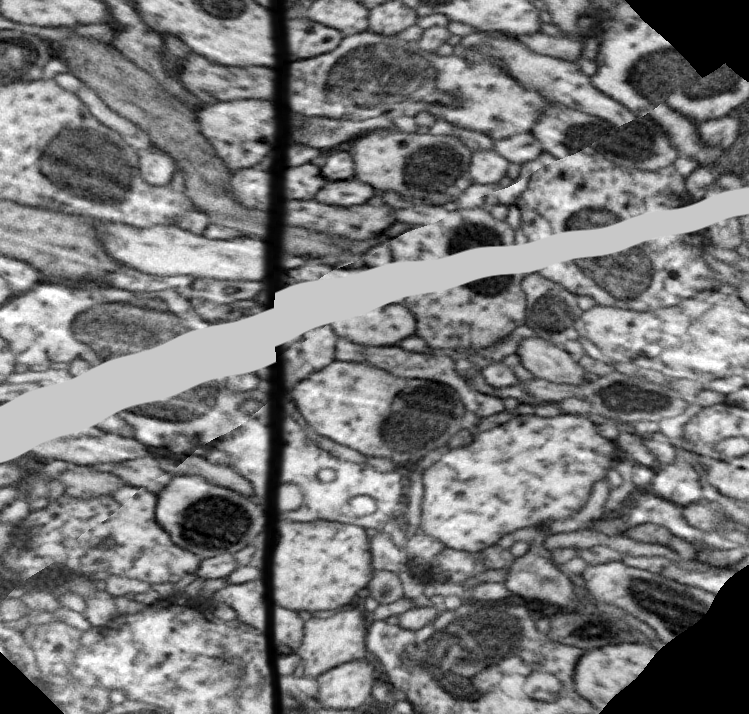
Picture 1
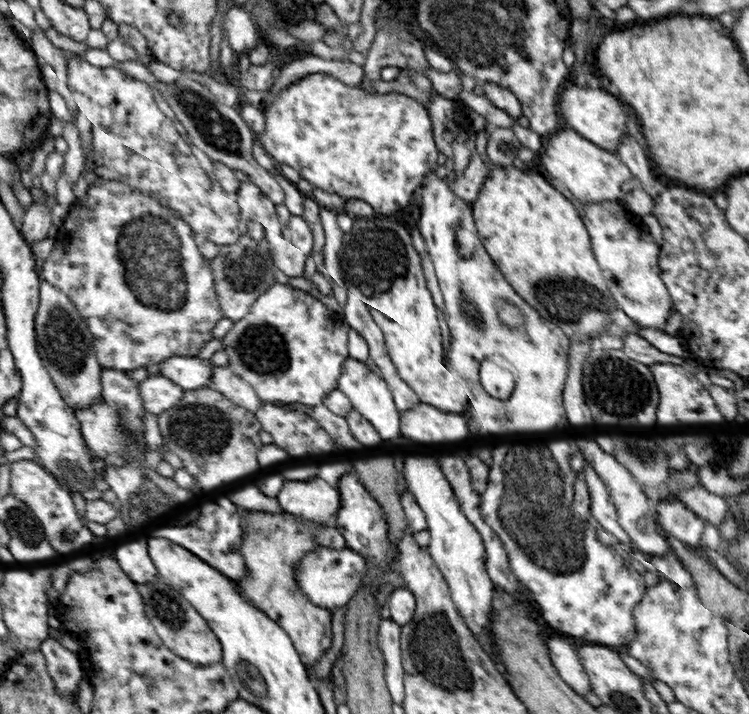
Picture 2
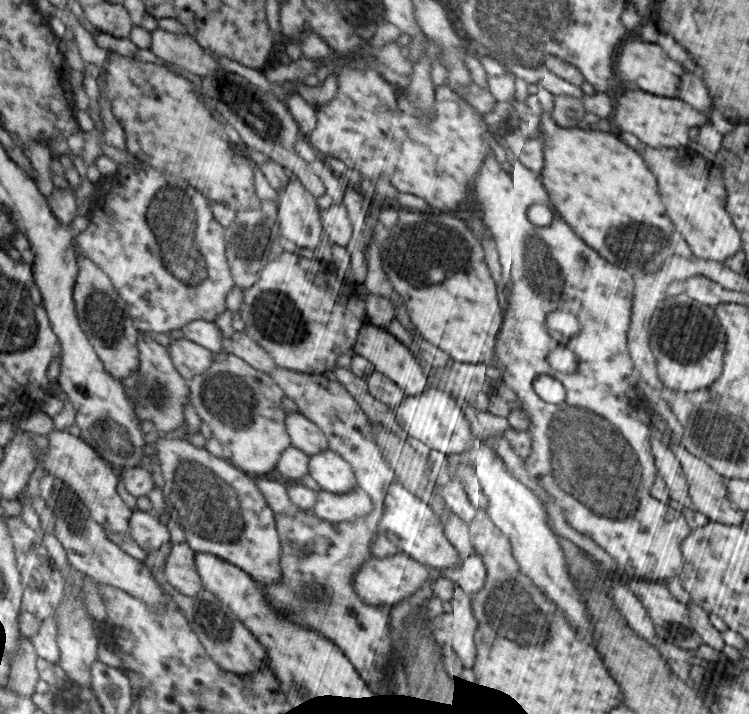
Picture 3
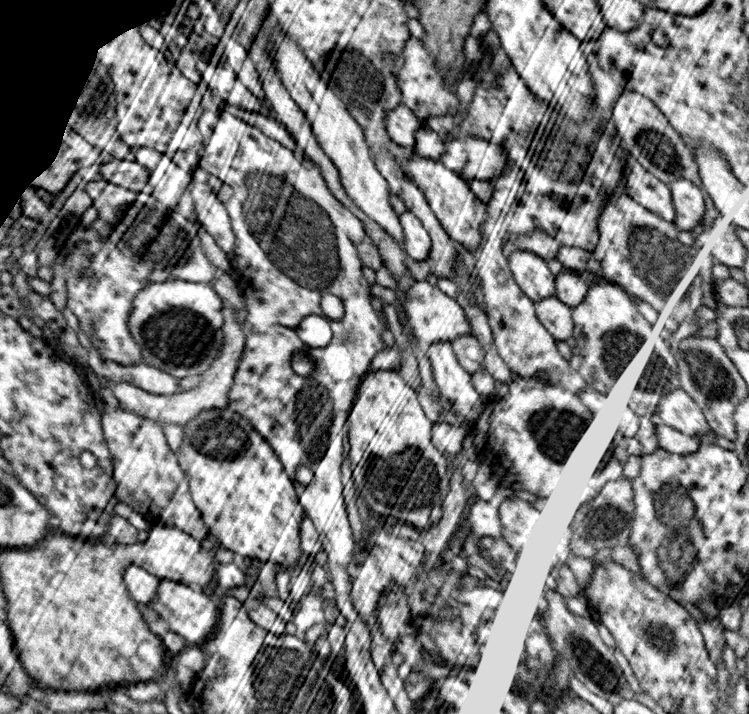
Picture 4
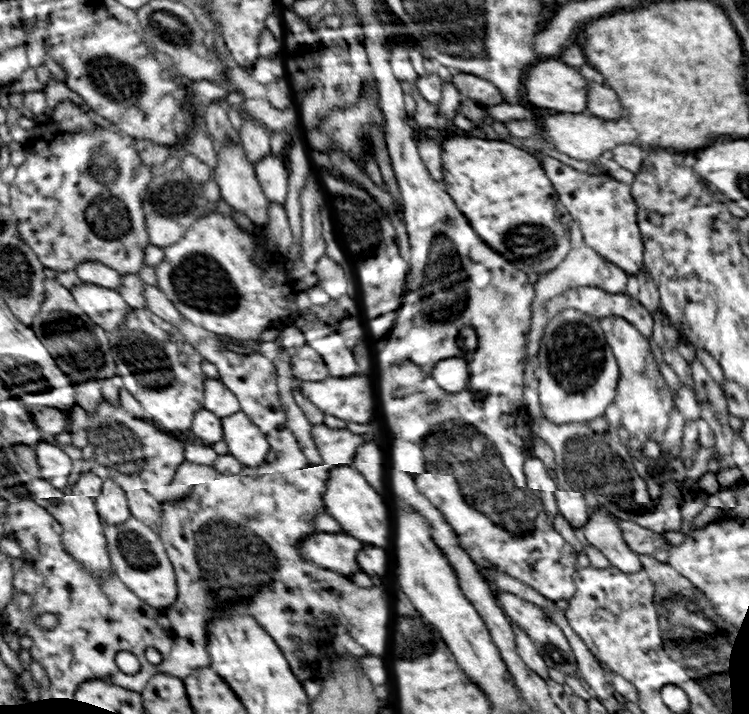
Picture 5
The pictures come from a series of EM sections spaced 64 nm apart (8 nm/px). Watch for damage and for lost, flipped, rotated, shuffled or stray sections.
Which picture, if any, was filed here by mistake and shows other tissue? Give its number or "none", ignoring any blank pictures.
none

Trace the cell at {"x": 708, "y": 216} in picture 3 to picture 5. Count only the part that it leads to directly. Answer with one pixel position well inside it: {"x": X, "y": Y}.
{"x": 608, "y": 216}

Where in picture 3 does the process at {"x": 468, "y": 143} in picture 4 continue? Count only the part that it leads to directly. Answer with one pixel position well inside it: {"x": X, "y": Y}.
{"x": 382, "y": 581}

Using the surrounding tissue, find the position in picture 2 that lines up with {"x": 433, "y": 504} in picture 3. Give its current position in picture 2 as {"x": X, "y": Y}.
{"x": 390, "y": 506}

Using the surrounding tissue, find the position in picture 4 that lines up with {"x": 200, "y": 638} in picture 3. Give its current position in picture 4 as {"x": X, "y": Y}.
{"x": 672, "y": 132}

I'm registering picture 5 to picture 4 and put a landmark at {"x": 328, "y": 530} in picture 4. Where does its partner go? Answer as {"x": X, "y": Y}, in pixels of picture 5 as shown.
{"x": 415, "y": 168}

